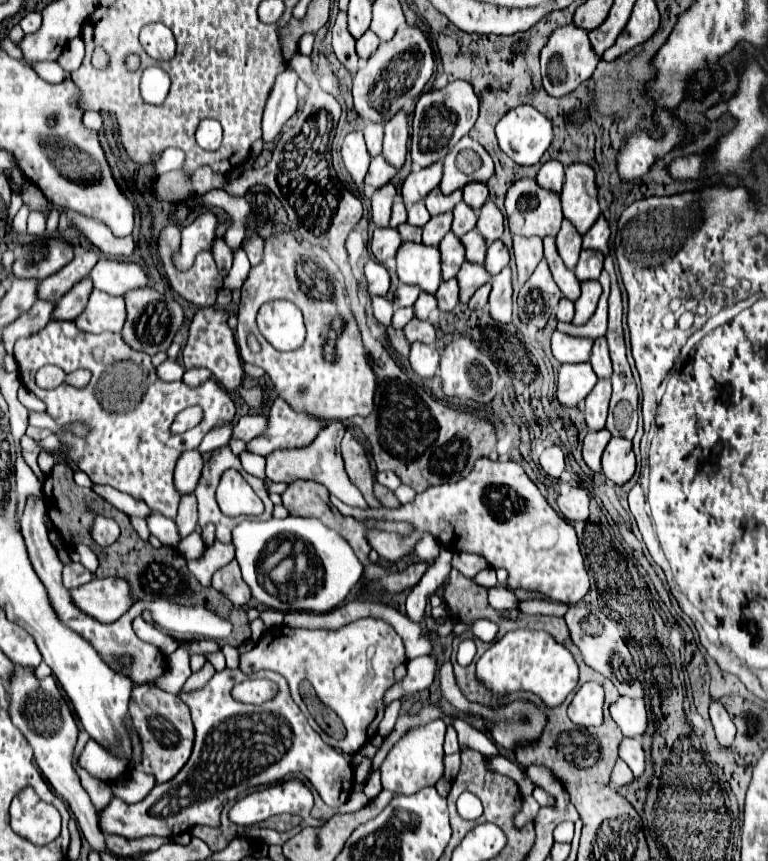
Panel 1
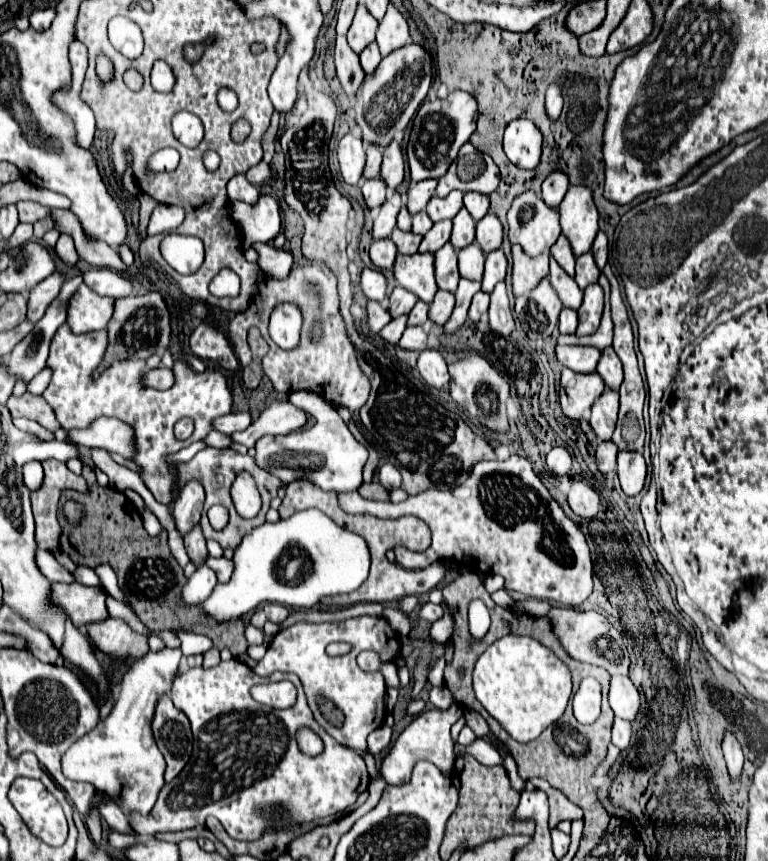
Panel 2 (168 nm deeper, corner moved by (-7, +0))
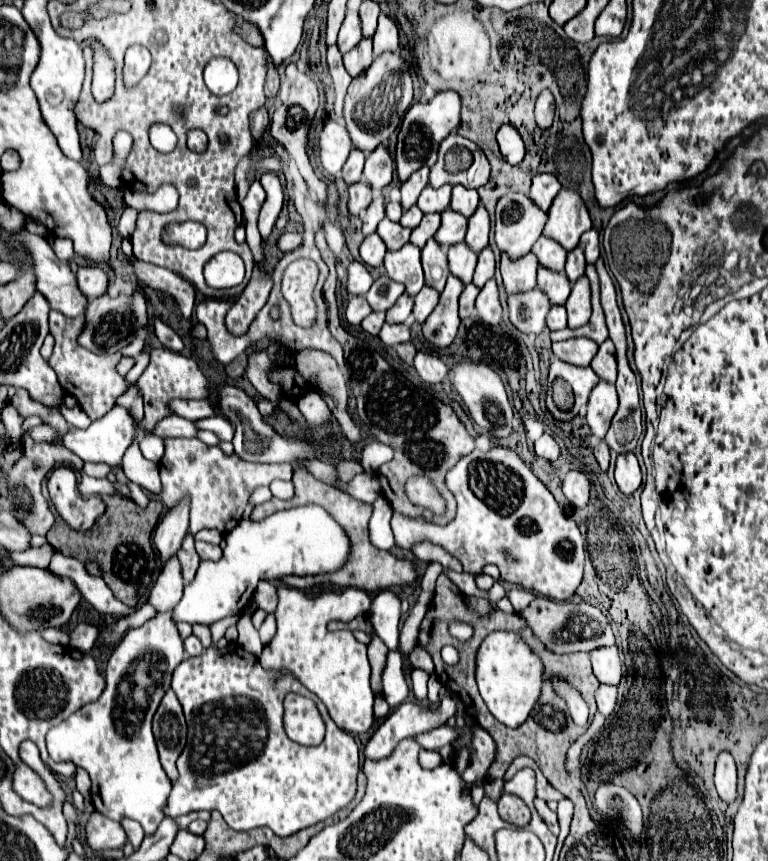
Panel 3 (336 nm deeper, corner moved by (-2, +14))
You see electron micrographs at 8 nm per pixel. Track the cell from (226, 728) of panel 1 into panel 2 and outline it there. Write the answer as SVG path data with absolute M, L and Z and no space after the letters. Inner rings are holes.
M231 658L229 662L219 662L213 668L189 668L187 672L179 674L173 682L171 690L173 704L185 712L185 716L191 722L193 732L193 752L187 762L187 766L181 770L181 774L163 786L159 800L151 814L143 818L141 814L131 814L131 826L141 836L153 836L157 832L179 832L187 828L195 828L199 824L205 824L207 816L215 816L227 834L233 840L257 840L267 830L267 820L263 818L265 808L275 808L283 812L281 826L291 826L297 822L311 822L317 818L333 816L345 812L349 806L355 804L359 792L361 792L361 778L363 778L363 790L369 784L369 772L365 766L365 760L361 754L353 752L347 746L337 744L323 726L313 718L313 712L309 710L303 694L303 686L295 674L287 672L275 672L269 678L261 678L253 674L253 670L237 660ZM279 680L291 680L299 694L295 706L287 710L275 710L269 706L263 706L251 698L251 686L265 684L265 682L279 682ZM301 726L313 728L325 742L325 750L319 756L307 756L297 748L295 732Z

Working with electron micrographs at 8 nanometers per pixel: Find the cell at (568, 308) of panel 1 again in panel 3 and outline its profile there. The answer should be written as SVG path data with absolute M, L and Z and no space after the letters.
M552 306L552 310L548 312L548 320L546 320L550 330L560 330L566 326L566 308L564 306Z

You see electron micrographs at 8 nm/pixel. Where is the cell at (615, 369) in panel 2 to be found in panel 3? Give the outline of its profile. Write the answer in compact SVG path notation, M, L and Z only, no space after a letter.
M608 338L604 344L600 344L598 354L592 360L592 370L606 382L614 382L616 380L616 350L612 340Z

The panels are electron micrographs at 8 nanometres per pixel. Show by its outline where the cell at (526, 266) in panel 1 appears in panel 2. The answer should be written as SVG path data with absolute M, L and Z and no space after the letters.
M511 246L513 268L511 268L511 288L515 298L529 294L547 274L549 274L549 254L529 258L521 246Z

